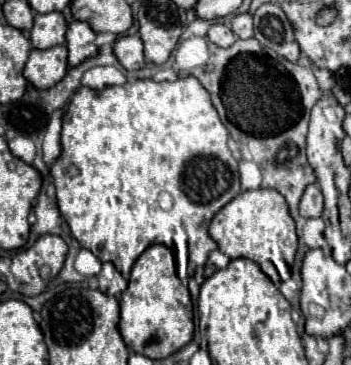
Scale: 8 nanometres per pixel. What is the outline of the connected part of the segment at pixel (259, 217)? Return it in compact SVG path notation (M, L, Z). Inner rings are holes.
M254 189L240 193L214 215L208 231L224 255L230 259L252 259L262 267L262 272L272 279L276 287L280 287L282 281L290 279L290 267L298 249L298 237L294 219L288 211L288 203L276 189Z

